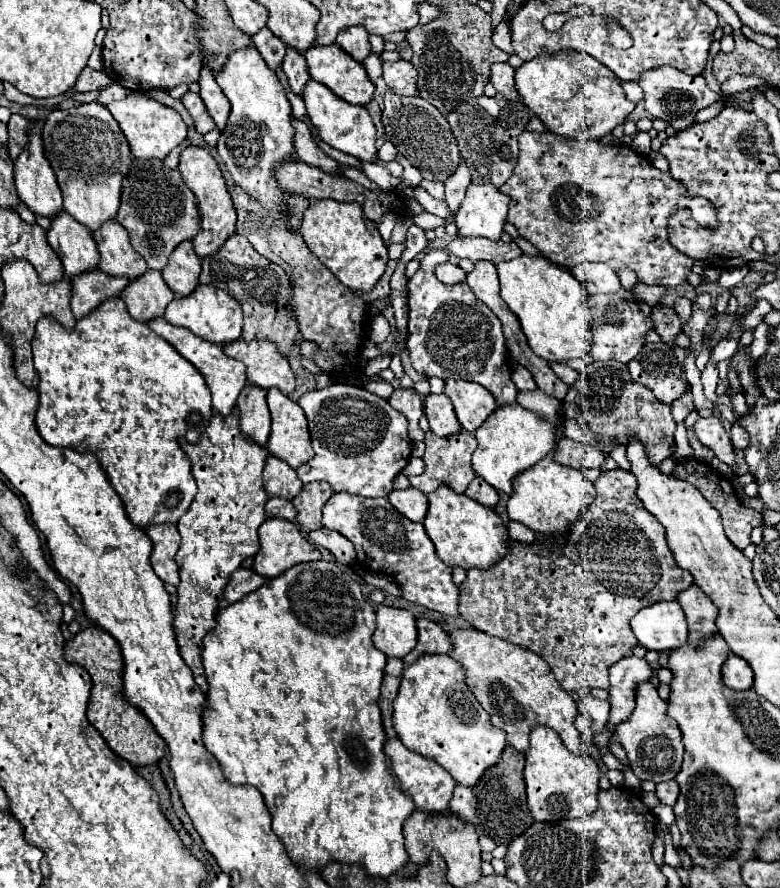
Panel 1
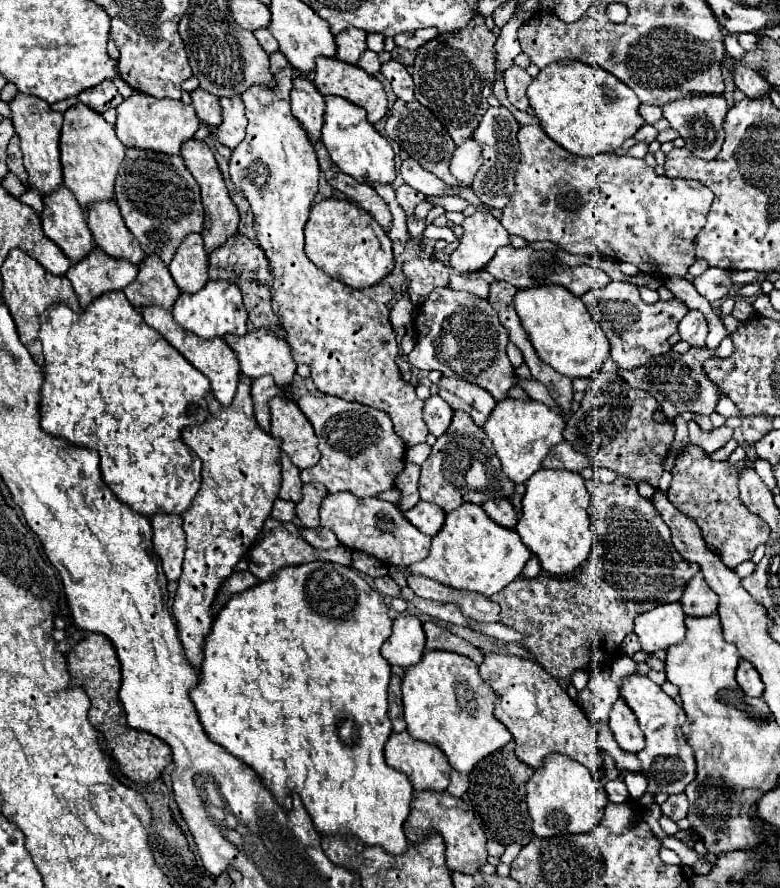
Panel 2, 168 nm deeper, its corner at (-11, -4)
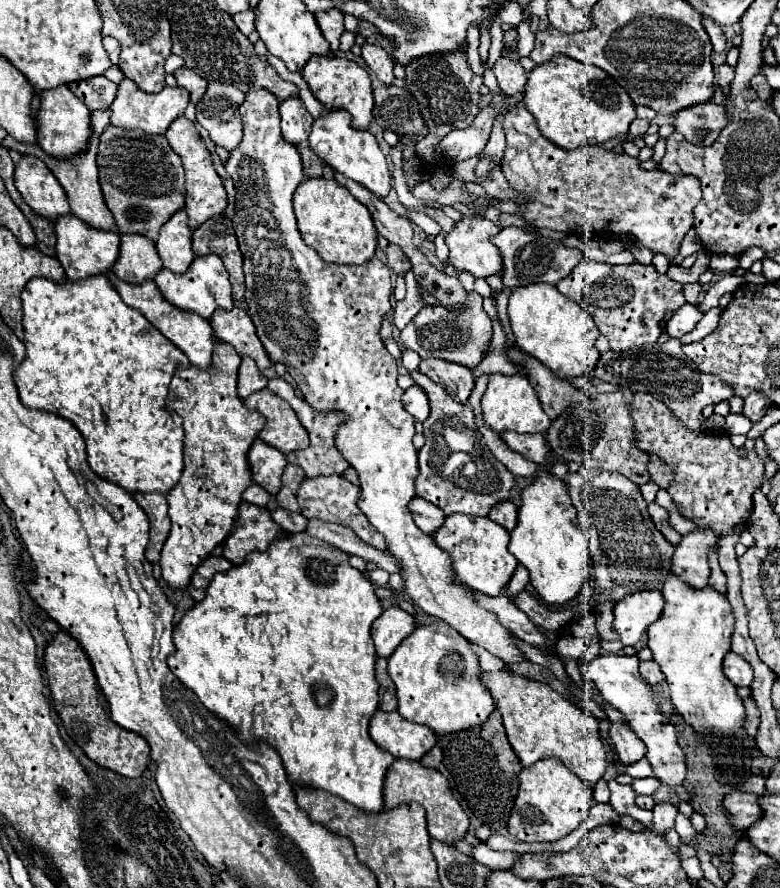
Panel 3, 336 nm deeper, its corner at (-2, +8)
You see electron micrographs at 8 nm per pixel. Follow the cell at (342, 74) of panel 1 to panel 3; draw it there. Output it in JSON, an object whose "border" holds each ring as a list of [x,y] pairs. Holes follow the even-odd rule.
{"border":[[[313,56],[305,68],[303,78],[309,84],[309,90],[313,96],[327,108],[327,110],[347,110],[351,114],[351,126],[355,130],[367,130],[371,118],[373,118],[373,90],[371,80],[365,68],[361,68],[357,62],[351,62],[347,58],[337,56]]]}

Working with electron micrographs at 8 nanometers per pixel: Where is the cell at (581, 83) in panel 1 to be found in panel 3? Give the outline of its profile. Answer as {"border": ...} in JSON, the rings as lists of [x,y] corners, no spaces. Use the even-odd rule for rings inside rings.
{"border":[[[553,56],[529,72],[523,104],[535,116],[539,132],[563,150],[613,140],[625,134],[635,120],[635,104],[607,72],[567,56]]]}

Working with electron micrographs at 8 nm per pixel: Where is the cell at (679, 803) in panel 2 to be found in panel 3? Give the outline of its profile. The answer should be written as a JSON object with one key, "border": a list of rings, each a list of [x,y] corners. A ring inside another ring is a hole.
{"border":[[[657,804],[653,808],[653,832],[655,834],[665,834],[667,830],[673,828],[677,816],[677,806],[673,804]]]}

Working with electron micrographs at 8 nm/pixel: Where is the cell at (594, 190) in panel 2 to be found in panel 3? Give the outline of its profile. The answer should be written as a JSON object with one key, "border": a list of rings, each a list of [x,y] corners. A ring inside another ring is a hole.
{"border":[[[523,104],[511,108],[505,114],[503,130],[507,136],[505,156],[501,160],[503,174],[517,192],[523,192],[531,198],[527,204],[521,204],[525,210],[521,216],[537,224],[537,228],[549,228],[574,235],[593,234],[602,239],[630,236],[651,248],[653,254],[661,252],[669,260],[679,254],[681,240],[693,226],[693,206],[701,200],[701,186],[695,176],[669,174],[663,170],[647,172],[639,166],[637,158],[631,158],[627,154],[605,152],[599,146],[563,150],[541,136],[533,114]]]}

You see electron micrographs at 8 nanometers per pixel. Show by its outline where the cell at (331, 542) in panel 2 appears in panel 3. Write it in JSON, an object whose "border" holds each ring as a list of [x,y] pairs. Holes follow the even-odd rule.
{"border":[[[275,508],[271,512],[271,518],[285,530],[285,532],[303,532],[307,526],[307,518],[299,512],[289,512],[283,508]]]}

